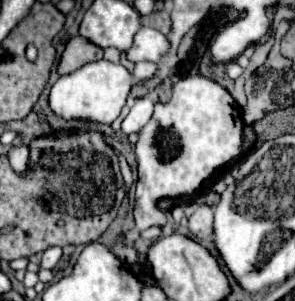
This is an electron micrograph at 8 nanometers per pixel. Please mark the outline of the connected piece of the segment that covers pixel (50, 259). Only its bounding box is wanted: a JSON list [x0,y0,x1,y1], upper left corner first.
[40,247,62,269]

